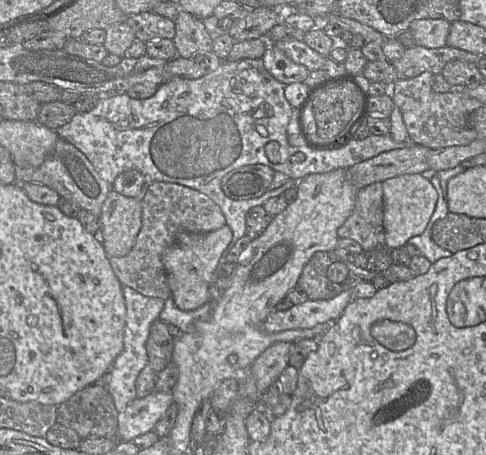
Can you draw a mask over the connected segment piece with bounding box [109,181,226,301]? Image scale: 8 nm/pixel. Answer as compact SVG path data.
M154 181L148 187L142 205L142 225L131 251L122 257L109 257L109 262L122 285L164 301L171 297L162 255L181 232L207 233L226 224L220 207L207 195L172 182Z

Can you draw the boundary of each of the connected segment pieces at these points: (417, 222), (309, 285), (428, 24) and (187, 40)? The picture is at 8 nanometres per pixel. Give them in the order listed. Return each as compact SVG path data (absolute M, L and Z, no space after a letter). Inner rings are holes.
M421 174L396 176L382 182L385 230L385 247L389 250L403 247L412 237L426 229L436 208L438 193L432 183Z
M320 251L304 266L297 286L305 291L309 300L328 300L361 282L371 282L374 275L333 251Z
M419 19L410 24L416 45L426 48L440 48L447 45L451 23L445 19Z
M179 10L175 23L174 44L182 58L191 58L197 53L213 51L212 35L205 28L202 19Z

